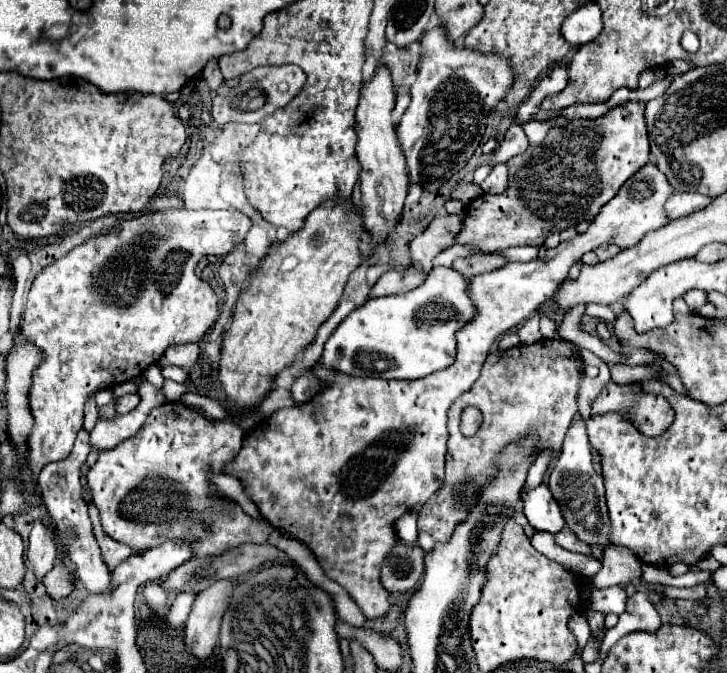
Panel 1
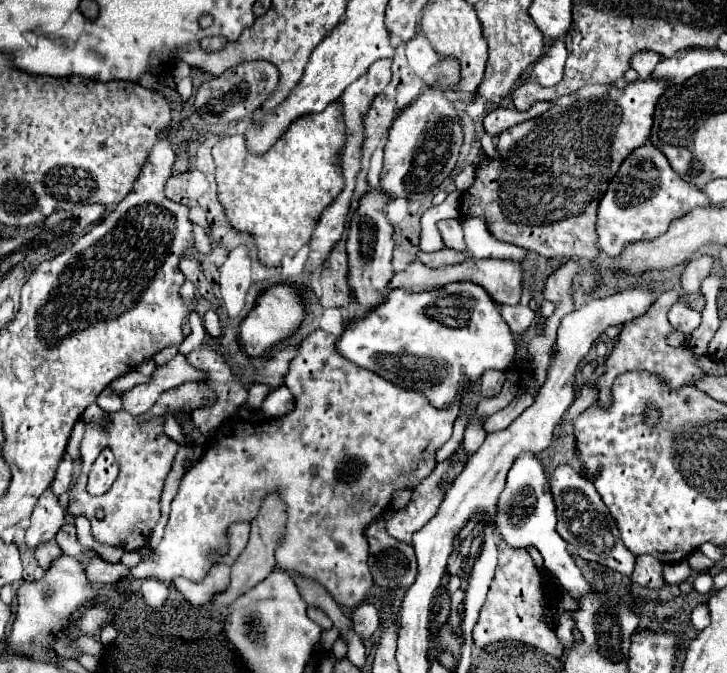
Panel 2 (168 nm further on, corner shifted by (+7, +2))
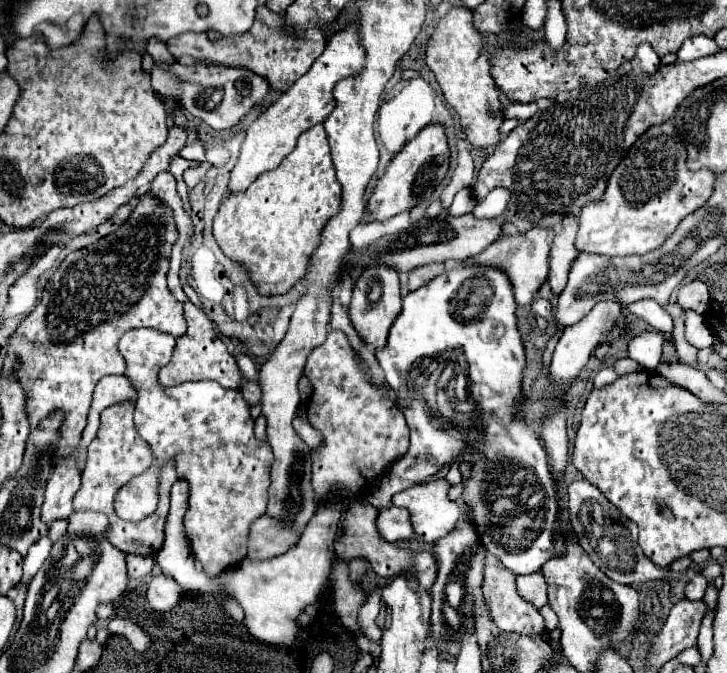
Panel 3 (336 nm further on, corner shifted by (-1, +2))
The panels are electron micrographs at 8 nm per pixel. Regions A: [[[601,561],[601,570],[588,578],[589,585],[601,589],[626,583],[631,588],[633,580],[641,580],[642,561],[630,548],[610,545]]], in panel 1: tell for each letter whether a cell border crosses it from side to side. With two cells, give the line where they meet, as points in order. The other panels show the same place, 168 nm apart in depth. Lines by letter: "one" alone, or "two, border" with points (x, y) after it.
A: one

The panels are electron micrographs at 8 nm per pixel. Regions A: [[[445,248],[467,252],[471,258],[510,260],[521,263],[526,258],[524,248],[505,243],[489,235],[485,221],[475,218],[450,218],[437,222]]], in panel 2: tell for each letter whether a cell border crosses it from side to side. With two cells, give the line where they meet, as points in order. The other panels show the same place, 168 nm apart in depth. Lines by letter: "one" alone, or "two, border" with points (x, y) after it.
A: two, border (462, 219), (460, 224), (466, 250)

